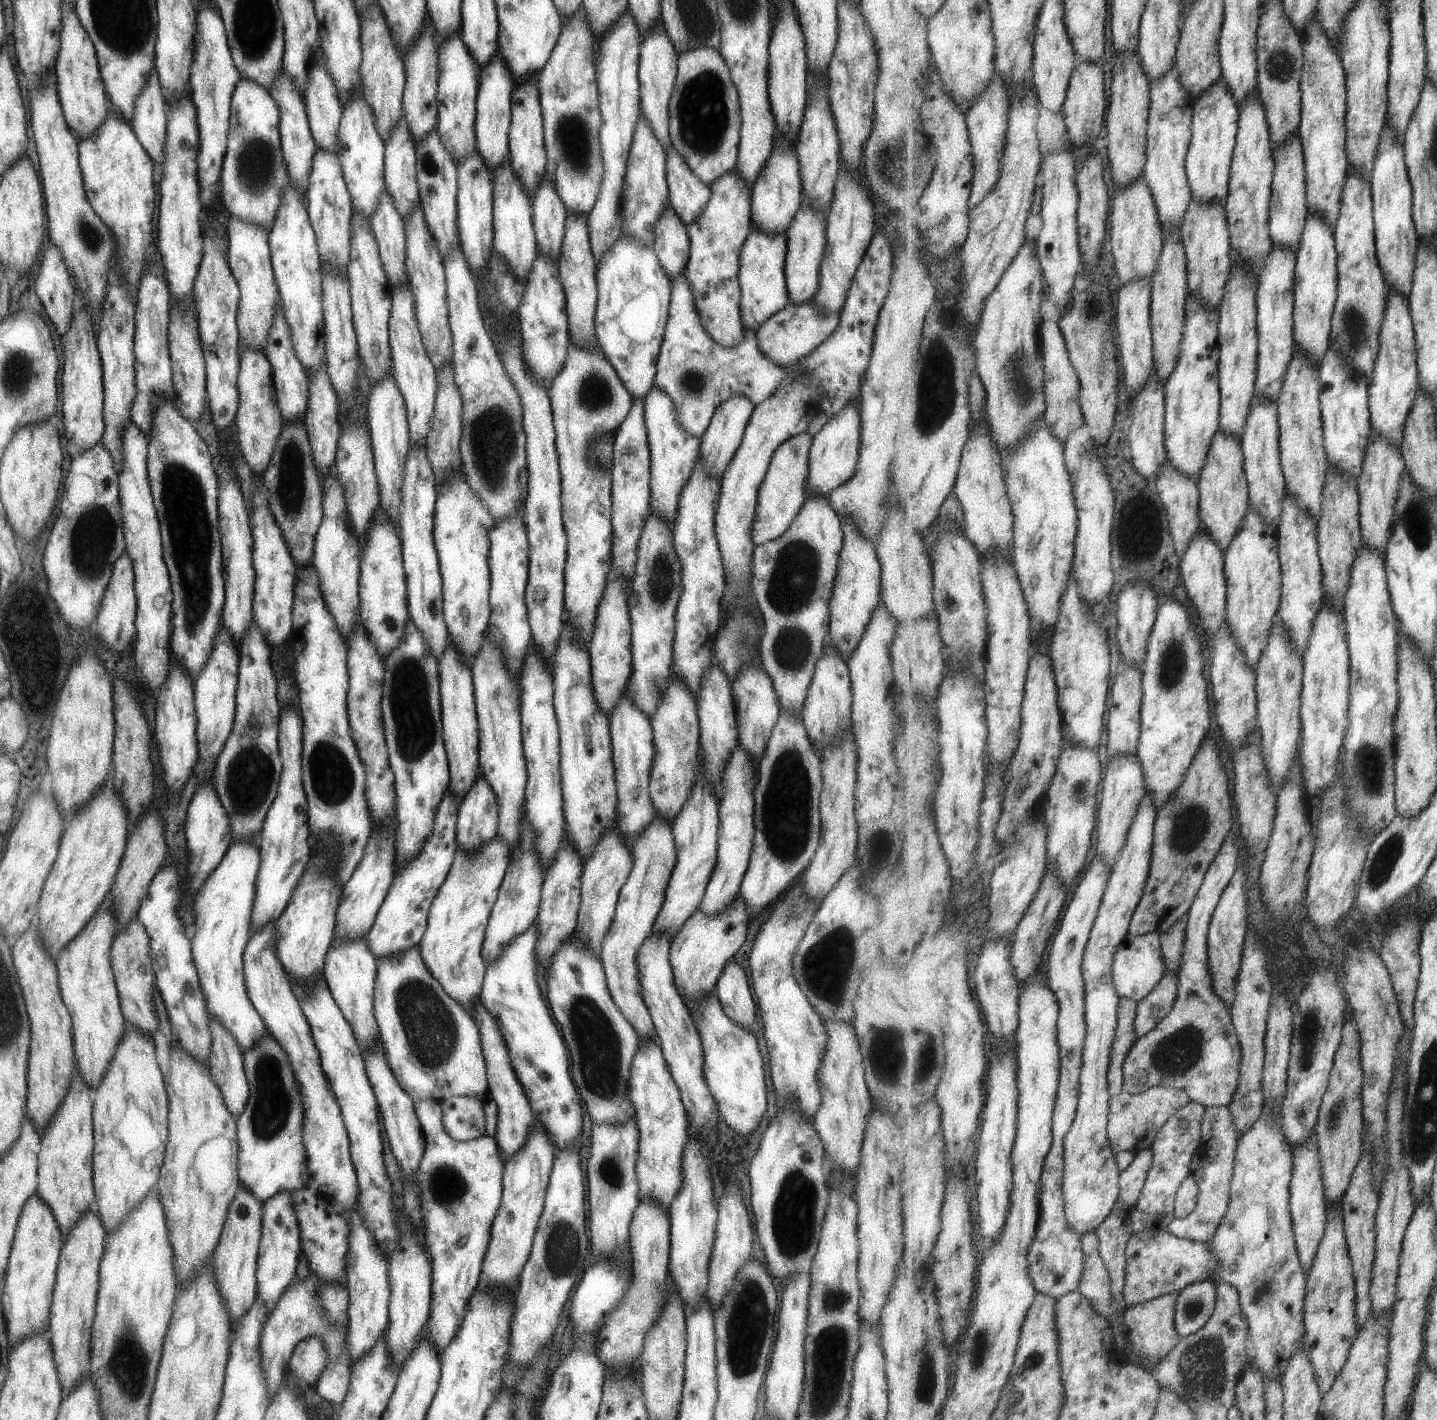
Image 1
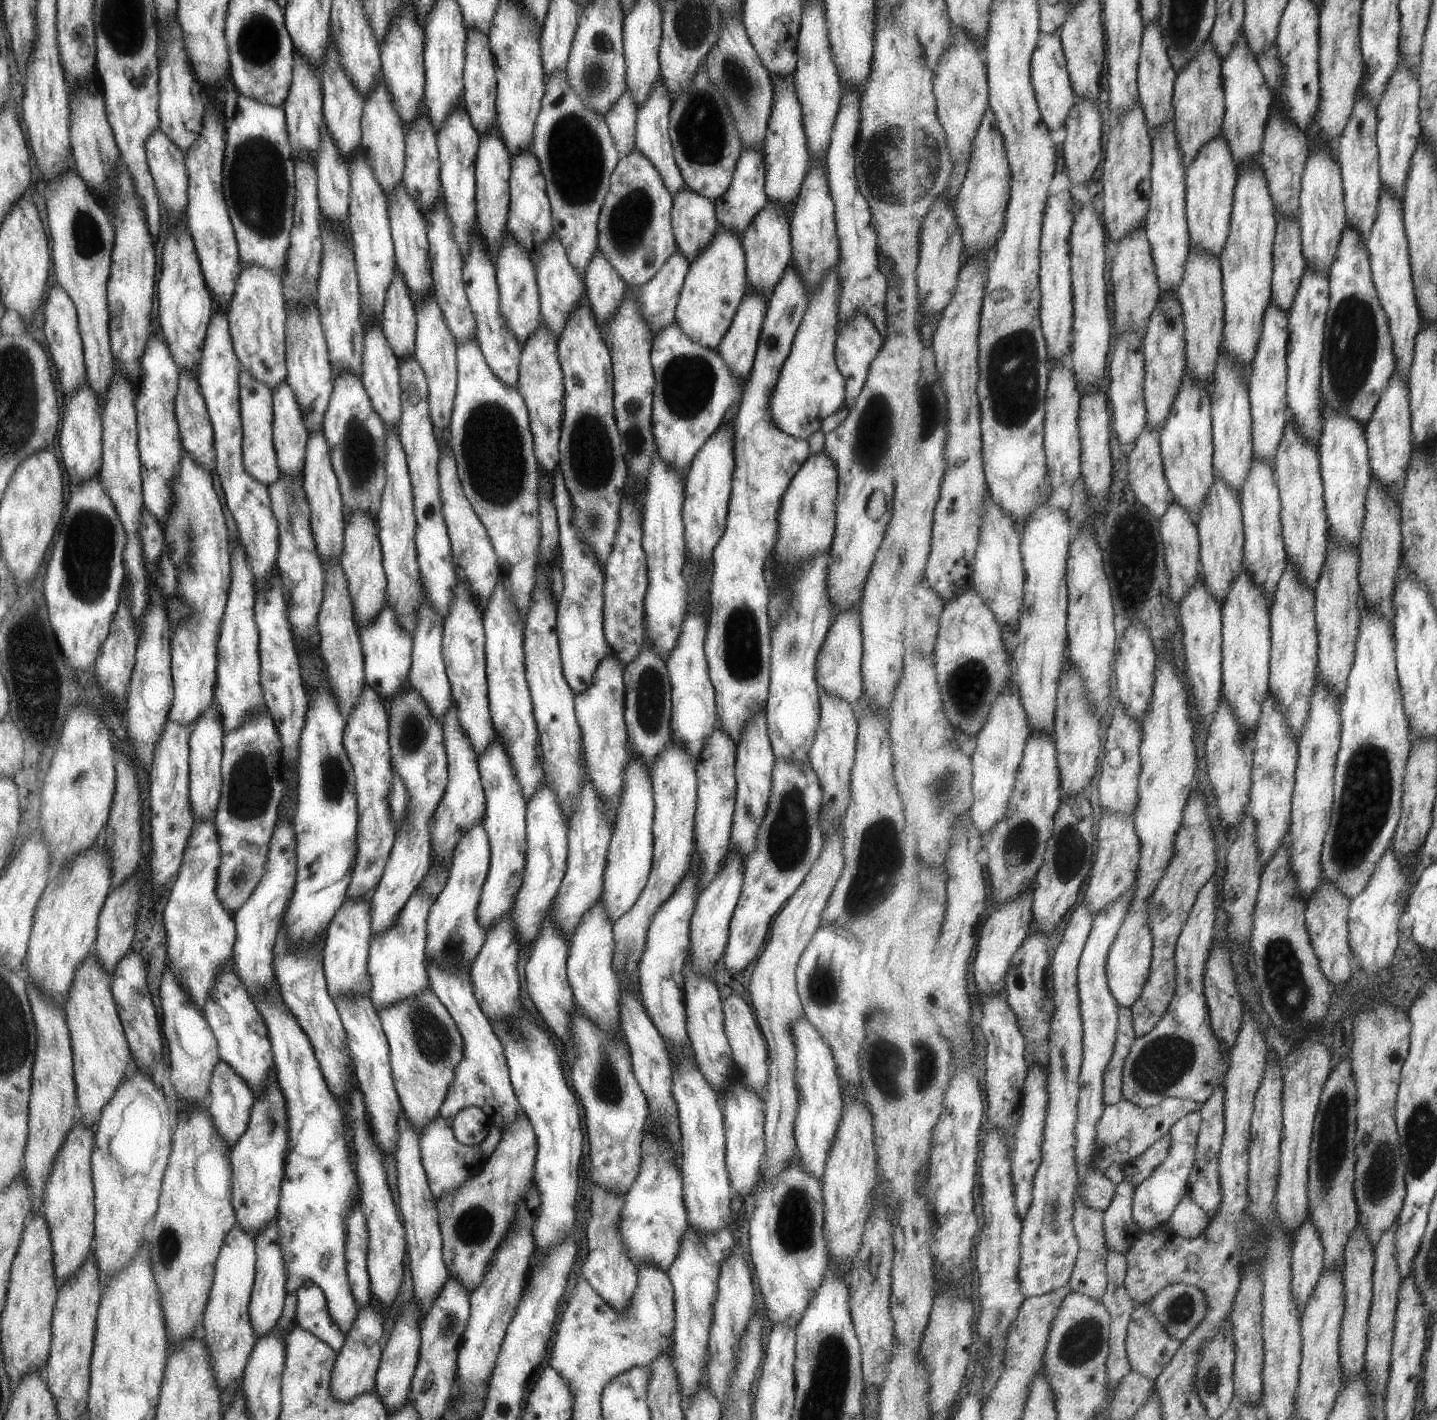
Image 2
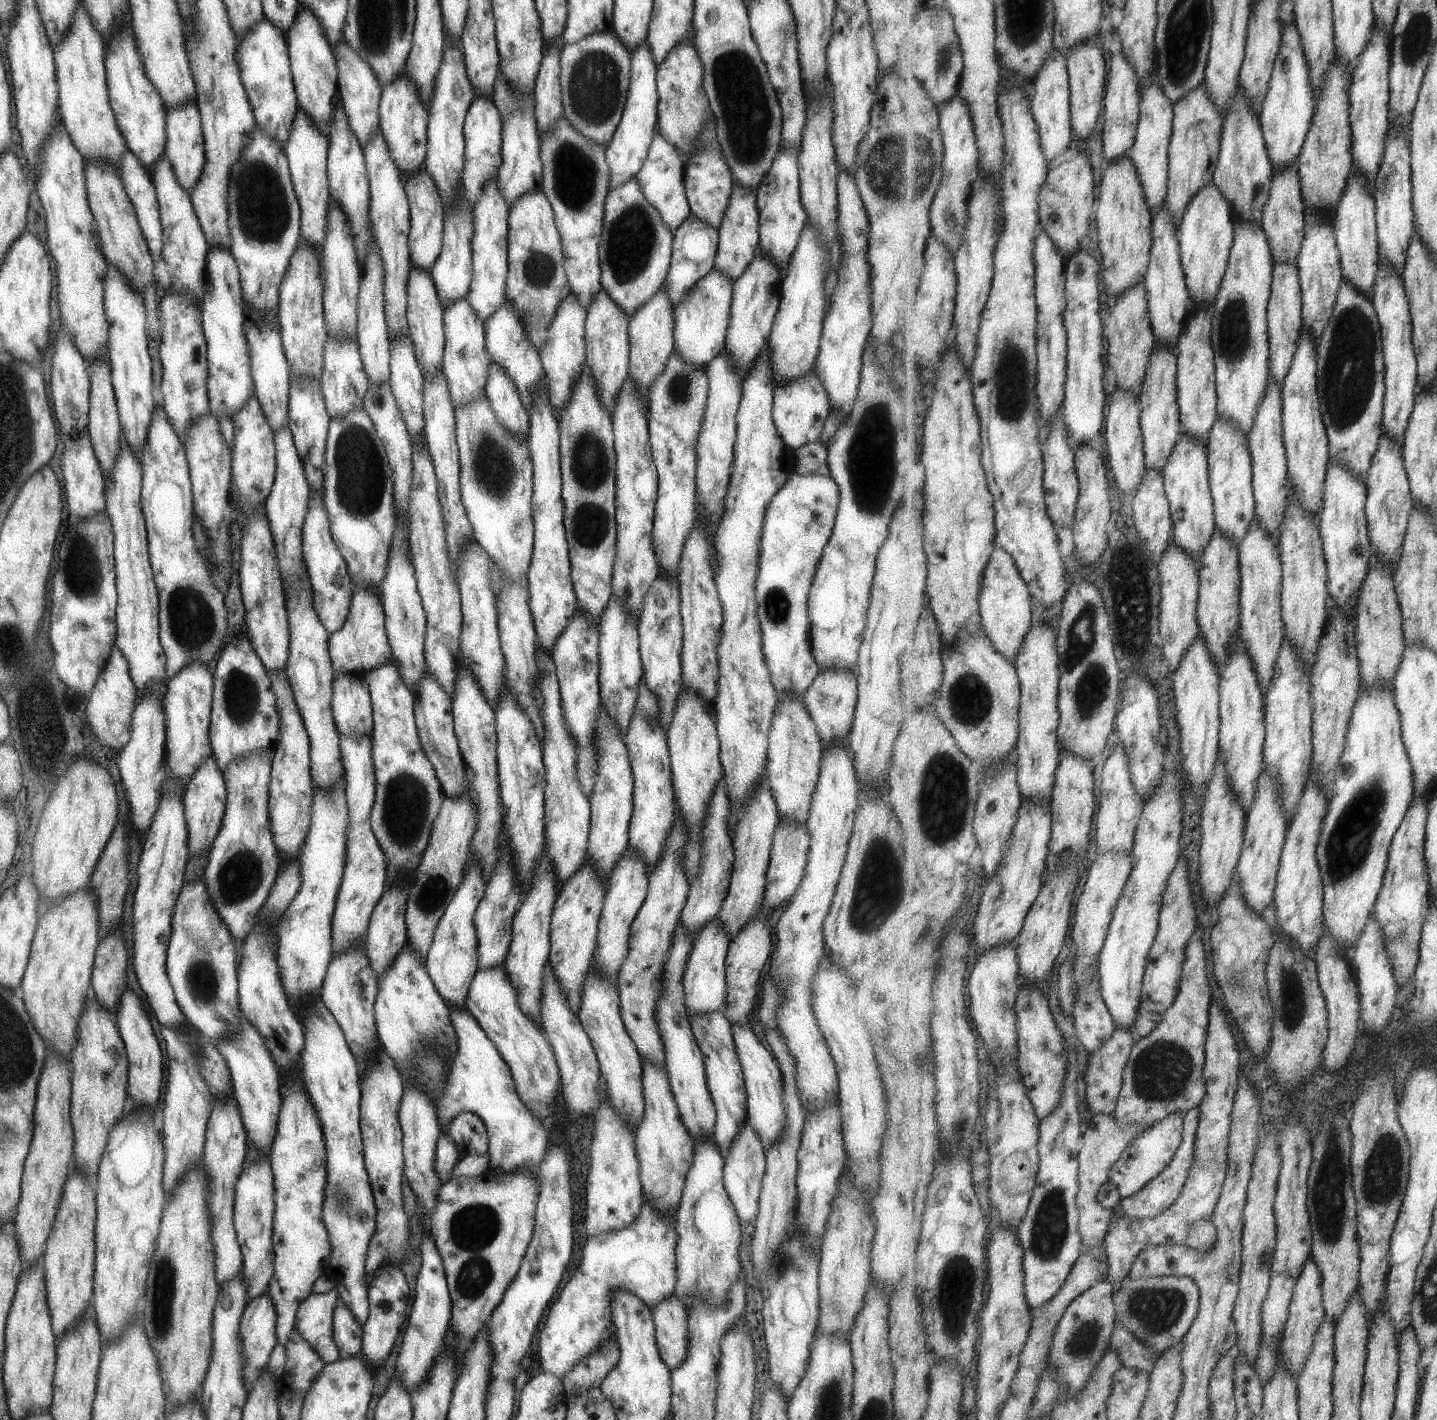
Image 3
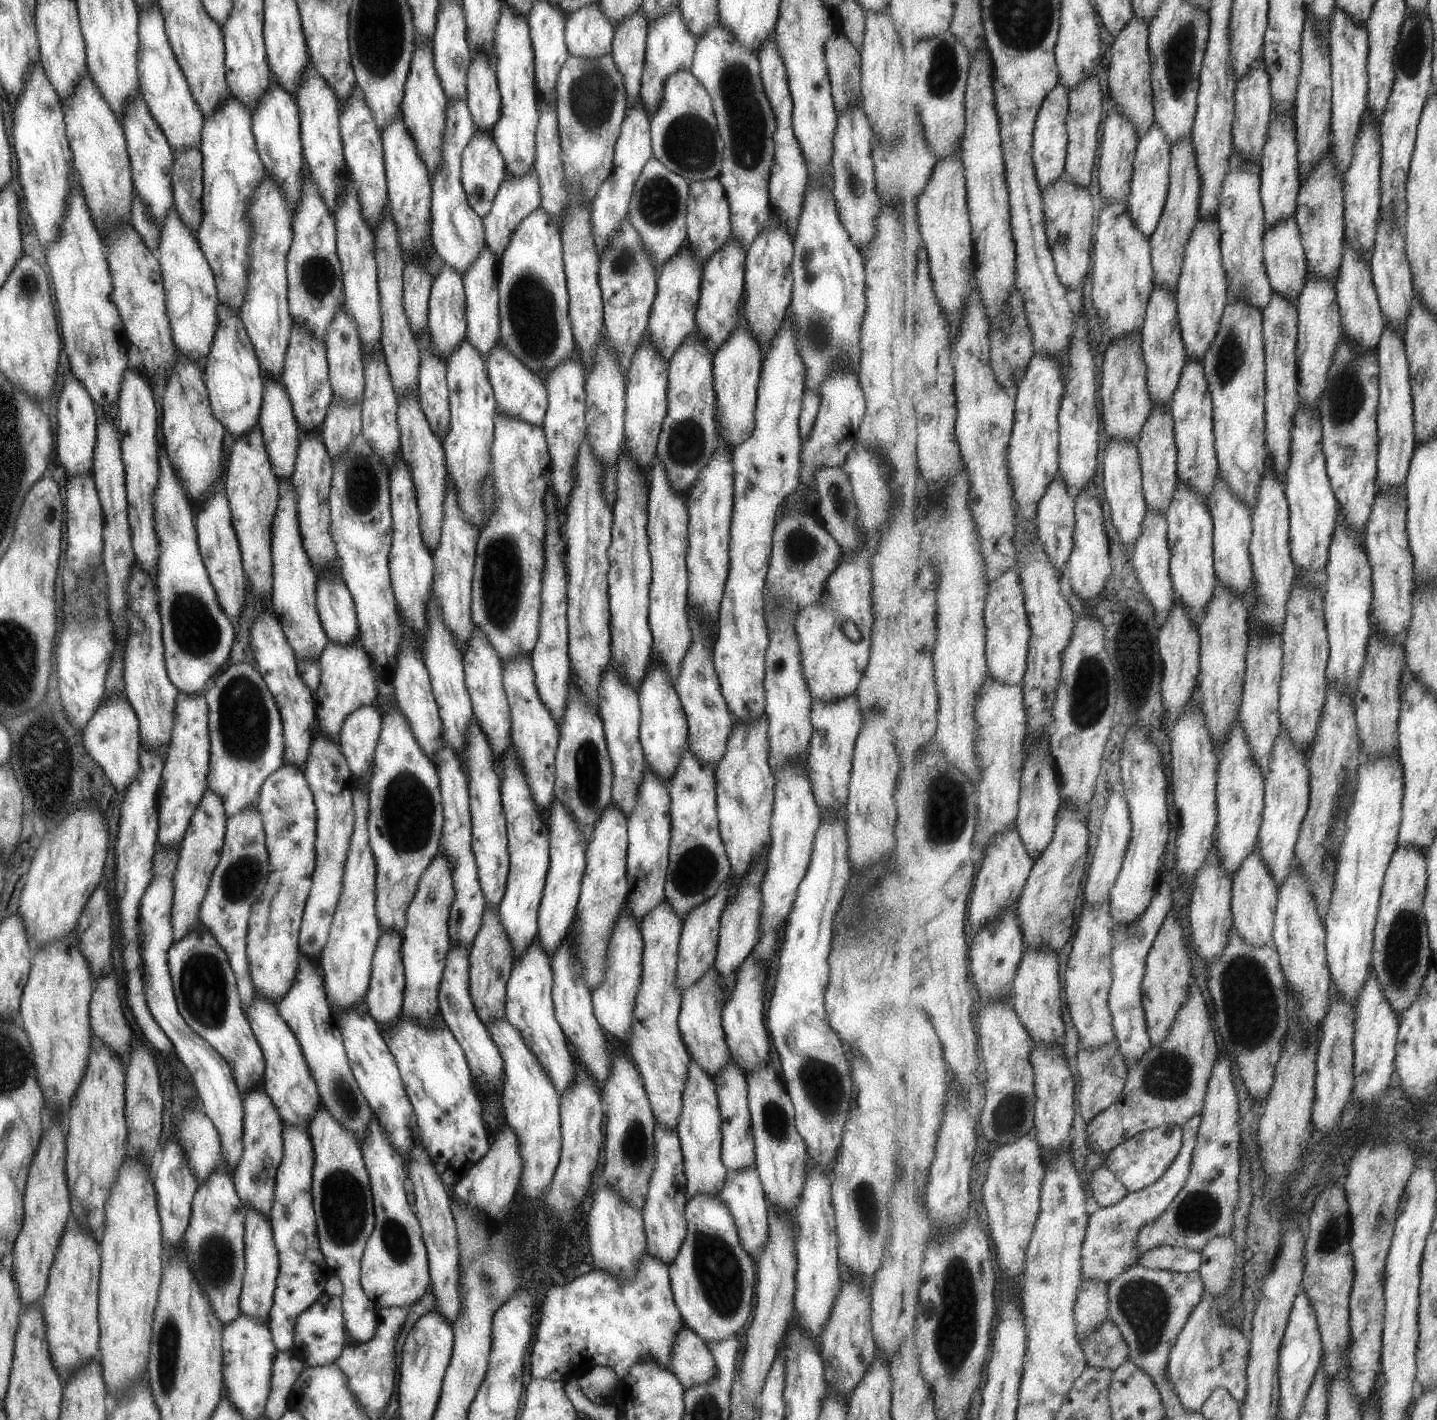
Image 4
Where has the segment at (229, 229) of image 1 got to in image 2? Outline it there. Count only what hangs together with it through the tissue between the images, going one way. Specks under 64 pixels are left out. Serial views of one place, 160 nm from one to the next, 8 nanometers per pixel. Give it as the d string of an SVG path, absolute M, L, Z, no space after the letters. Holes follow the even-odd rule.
M243 267L236 279L233 296L226 314L229 325L229 336L232 349L240 362L241 369L248 371L255 380L267 385L269 389L276 387L286 378L286 360L284 345L284 324L286 319L286 302L282 293L280 276L269 269L261 267Z

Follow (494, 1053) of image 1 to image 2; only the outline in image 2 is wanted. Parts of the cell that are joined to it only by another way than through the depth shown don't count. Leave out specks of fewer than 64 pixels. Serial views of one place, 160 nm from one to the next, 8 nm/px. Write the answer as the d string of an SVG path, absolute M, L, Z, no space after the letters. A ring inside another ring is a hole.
M525 1114L501 1130L495 1150L482 1169L450 1193L436 1198L438 1227L442 1236L442 1259L449 1276L471 1294L489 1268L494 1250L512 1225L516 1204L532 1186L535 1135Z

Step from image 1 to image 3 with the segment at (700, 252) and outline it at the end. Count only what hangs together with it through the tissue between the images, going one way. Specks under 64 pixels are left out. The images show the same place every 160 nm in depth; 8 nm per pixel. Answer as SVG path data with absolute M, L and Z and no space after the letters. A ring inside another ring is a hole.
M709 269L691 288L684 300L673 308L674 350L691 367L704 369L722 350L732 297L732 282L717 269Z

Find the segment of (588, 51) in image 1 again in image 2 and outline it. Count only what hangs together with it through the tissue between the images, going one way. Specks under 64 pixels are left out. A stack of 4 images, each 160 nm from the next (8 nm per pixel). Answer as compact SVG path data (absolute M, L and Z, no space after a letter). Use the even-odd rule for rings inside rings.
M565 68L545 80L530 148L544 176L552 232L563 245L567 260L582 278L598 248L598 214L609 188L610 174L621 156L615 150L603 116L588 109L568 85Z

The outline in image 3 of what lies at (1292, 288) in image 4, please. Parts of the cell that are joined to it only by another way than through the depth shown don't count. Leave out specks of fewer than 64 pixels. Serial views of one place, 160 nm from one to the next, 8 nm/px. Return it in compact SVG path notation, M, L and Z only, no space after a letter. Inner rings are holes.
M1297 165L1285 169L1275 169L1267 206L1264 208L1262 227L1270 240L1274 266L1277 263L1290 263L1298 268L1299 255L1306 237L1306 206L1302 199L1302 184Z

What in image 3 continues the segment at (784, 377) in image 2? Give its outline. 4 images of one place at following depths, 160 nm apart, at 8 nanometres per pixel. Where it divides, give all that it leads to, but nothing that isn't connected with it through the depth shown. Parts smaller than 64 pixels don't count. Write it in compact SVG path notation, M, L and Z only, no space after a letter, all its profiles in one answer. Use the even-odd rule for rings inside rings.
M811 369L797 379L784 381L783 385L775 387L772 396L772 421L787 449L794 450L804 444L819 441L828 412L826 390Z

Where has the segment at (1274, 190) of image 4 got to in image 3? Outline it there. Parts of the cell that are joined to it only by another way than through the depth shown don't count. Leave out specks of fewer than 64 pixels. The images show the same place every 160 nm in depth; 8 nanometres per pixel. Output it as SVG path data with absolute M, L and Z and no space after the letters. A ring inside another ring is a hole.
M1296 24L1290 25L1287 32L1283 33L1282 46L1274 64L1270 89L1264 100L1264 109L1260 114L1262 131L1266 138L1267 150L1274 168L1274 174L1275 169L1295 167L1298 164L1298 158L1302 153L1304 142L1314 121L1317 103L1315 96L1314 88L1310 85L1310 64L1309 59L1306 58L1305 44L1302 42L1301 32L1299 32Z

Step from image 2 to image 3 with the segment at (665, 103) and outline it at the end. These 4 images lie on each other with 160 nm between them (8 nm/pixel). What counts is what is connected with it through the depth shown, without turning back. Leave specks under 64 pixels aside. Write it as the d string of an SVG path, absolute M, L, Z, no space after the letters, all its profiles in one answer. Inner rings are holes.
M653 135L645 160L634 176L647 202L658 212L659 218L672 232L688 217L690 210L686 201L684 182L684 164L679 160L676 150L660 135Z

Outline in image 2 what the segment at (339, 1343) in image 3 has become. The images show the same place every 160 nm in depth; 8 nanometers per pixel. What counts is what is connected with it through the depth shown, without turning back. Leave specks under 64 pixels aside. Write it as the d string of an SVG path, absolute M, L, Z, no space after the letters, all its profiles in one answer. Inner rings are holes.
M260 991L257 995L251 995L251 998L266 1024L274 1060L275 1080L285 1099L286 1128L288 1130L287 1152L284 1158L280 1198L275 1218L278 1245L286 1272L284 1287L286 1294L294 1293L304 1280L312 1280L325 1296L326 1306L332 1321L345 1334L358 1313L346 1277L345 1259L343 1258L345 1217L351 1206L357 1203L358 1186L344 1138L347 1130L343 1124L343 1114L335 1097L328 1090L323 1076L321 1076L319 1064L317 1064L307 1035L301 1030L299 1023L287 1006L284 1005L279 992L270 995L266 991Z

